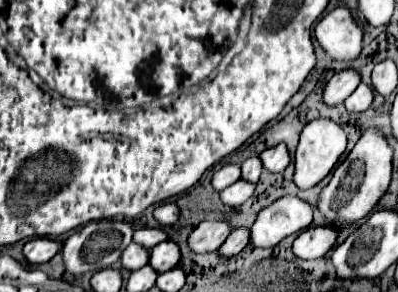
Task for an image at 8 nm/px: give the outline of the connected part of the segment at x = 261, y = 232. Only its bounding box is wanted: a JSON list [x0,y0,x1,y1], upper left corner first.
[249,195,313,249]

